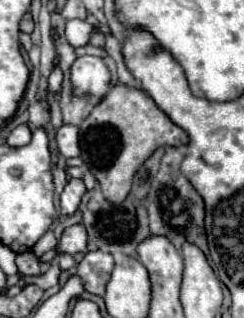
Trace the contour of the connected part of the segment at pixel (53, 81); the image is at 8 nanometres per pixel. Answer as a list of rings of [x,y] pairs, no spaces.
[[[55,57],[51,73],[47,77],[47,93],[61,93],[61,85],[63,85],[63,71],[59,67],[59,57]]]

